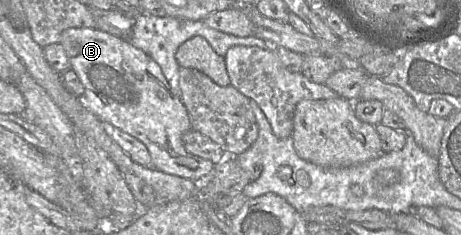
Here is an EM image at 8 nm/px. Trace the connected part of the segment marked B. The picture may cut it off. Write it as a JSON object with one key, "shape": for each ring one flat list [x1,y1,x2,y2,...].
{"shape":[[68,28,62,32,59,42,64,47,71,68,76,72,85,88,81,98,94,115,102,122,109,122,143,142,157,170,193,182,204,182,211,176,215,165,210,160,187,152,183,145,183,135,191,130,190,117,181,97,172,92,156,61,127,40,97,28]]}

